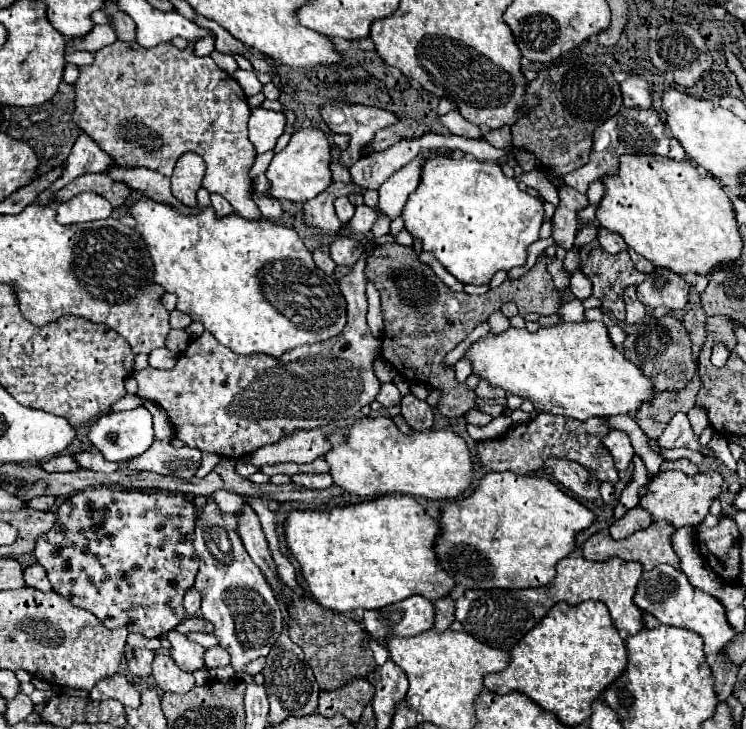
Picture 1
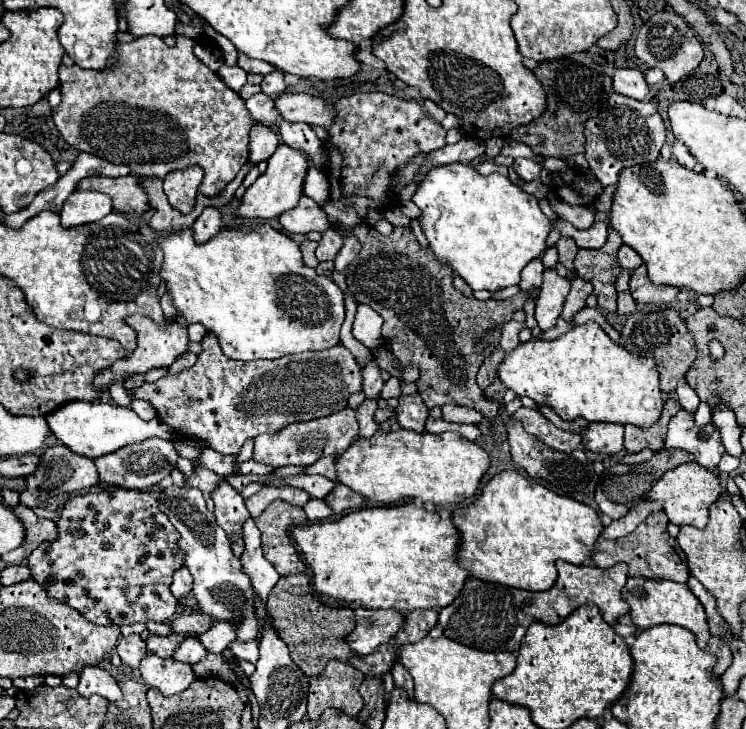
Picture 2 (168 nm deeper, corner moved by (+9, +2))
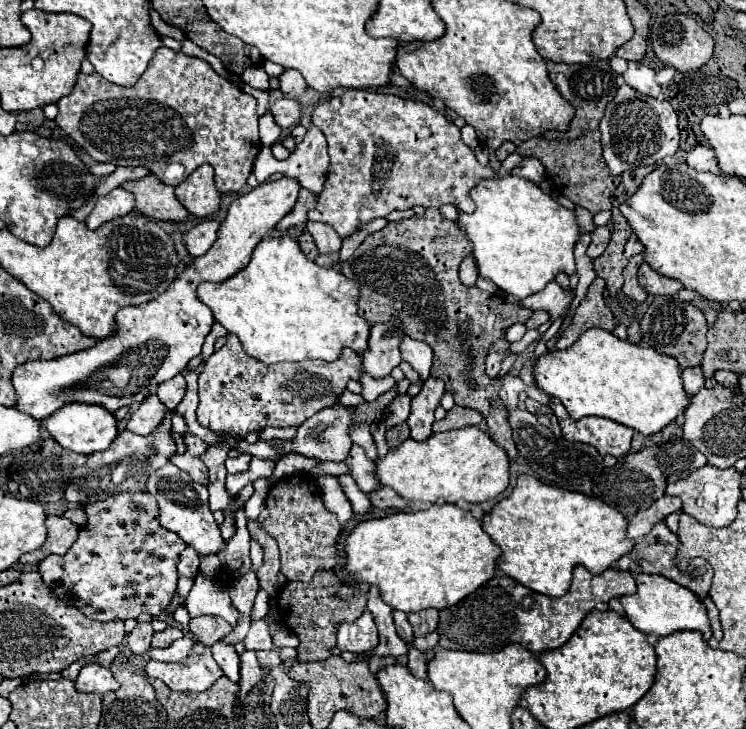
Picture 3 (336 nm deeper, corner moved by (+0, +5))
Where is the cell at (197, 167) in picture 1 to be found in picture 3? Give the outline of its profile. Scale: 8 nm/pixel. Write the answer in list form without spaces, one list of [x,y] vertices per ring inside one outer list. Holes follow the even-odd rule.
[[[210,164],[196,168],[182,184],[178,184],[176,198],[194,216],[206,218],[216,214],[220,210],[220,192],[214,186],[214,170]]]

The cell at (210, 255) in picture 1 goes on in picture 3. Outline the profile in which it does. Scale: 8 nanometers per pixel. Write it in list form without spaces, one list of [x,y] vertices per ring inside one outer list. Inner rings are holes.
[[[288,236],[264,238],[248,264],[226,282],[200,284],[198,298],[212,310],[230,334],[236,334],[246,354],[260,362],[294,362],[320,358],[338,360],[344,348],[366,352],[370,324],[358,316],[358,284],[334,268],[322,268],[308,260],[298,242]]]

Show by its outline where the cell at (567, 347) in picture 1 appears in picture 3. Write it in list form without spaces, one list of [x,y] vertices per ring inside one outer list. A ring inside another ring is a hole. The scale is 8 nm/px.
[[[590,328],[572,348],[540,356],[534,382],[546,394],[560,398],[574,420],[602,416],[650,436],[674,422],[690,404],[680,374],[682,368],[674,358],[654,348],[624,342],[612,332],[602,332],[602,328]]]

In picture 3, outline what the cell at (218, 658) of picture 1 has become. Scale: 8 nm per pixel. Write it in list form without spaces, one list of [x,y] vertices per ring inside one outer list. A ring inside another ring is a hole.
[[[184,636],[180,640],[176,640],[174,644],[170,644],[168,648],[164,650],[156,650],[152,648],[148,654],[150,654],[150,660],[160,660],[160,662],[178,662],[178,660],[184,660],[190,652],[190,648],[194,646],[194,640]]]

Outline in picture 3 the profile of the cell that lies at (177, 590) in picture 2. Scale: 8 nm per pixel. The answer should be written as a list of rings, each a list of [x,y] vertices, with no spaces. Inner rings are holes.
[[[184,548],[182,554],[180,554],[180,560],[178,560],[178,574],[180,576],[196,576],[198,574],[198,564],[200,564],[200,558],[198,558],[198,552],[194,552],[194,548]]]

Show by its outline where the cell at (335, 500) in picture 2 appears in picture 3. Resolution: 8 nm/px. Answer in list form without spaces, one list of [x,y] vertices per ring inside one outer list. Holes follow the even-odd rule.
[[[382,486],[380,490],[376,490],[376,492],[368,494],[368,496],[370,496],[370,500],[372,500],[372,506],[382,508],[382,510],[386,510],[386,508],[406,510],[406,508],[408,508],[408,502],[406,502],[402,496],[398,496],[392,488],[386,488],[386,486]]]

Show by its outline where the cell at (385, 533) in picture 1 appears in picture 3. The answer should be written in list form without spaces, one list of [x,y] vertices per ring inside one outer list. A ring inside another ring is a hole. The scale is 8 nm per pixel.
[[[434,504],[420,512],[396,512],[386,518],[358,524],[346,538],[346,570],[358,580],[380,588],[382,600],[400,612],[418,612],[426,608],[444,610],[454,606],[470,592],[496,576],[500,548],[482,530],[482,522],[456,504]]]

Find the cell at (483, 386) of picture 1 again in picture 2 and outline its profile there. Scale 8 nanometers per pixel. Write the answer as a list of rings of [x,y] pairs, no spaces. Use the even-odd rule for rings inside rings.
[[[497,349],[491,357],[487,357],[485,361],[483,361],[483,365],[479,367],[479,373],[477,373],[477,385],[481,387],[481,389],[487,389],[493,381],[495,381],[495,369],[497,369],[497,365],[501,363],[501,359],[503,359],[503,349]]]

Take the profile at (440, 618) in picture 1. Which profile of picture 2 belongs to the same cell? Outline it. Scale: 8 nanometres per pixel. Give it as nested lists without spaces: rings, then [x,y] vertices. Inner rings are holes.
[[[415,609],[405,615],[405,633],[409,643],[423,639],[437,625],[437,609]]]

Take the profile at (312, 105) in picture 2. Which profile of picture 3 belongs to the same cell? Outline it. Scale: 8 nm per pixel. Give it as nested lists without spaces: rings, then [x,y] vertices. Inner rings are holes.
[[[280,98],[270,106],[270,114],[274,116],[274,122],[282,130],[286,130],[286,128],[292,128],[294,124],[298,124],[300,104],[296,100],[290,100],[290,98]]]

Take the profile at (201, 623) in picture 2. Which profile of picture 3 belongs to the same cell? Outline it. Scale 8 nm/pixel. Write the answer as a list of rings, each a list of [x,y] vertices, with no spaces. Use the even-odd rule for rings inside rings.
[[[198,616],[190,620],[190,634],[194,636],[194,640],[202,642],[202,644],[216,644],[218,640],[222,640],[226,634],[230,634],[234,628],[216,616]]]

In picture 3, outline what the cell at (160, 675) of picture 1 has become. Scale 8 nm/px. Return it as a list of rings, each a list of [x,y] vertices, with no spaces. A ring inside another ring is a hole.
[[[200,642],[194,644],[190,656],[182,662],[166,664],[166,662],[150,660],[146,664],[146,674],[150,678],[162,680],[170,690],[178,690],[178,692],[208,690],[218,678],[224,676],[224,672],[212,658],[212,648]]]

